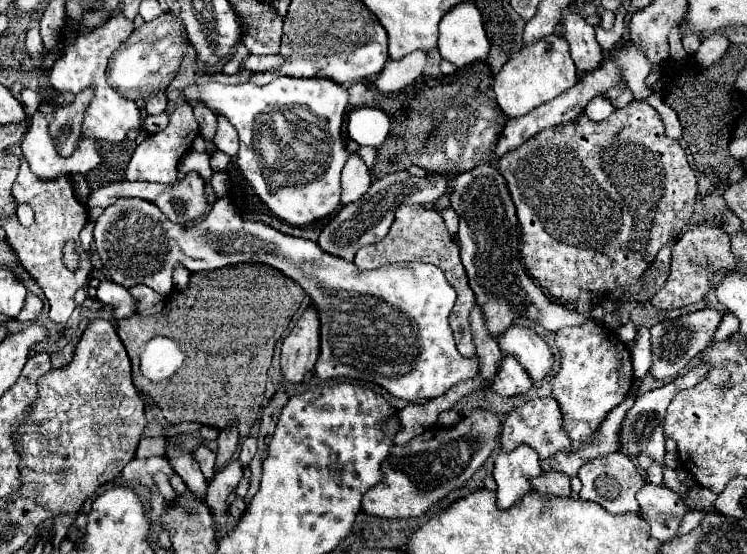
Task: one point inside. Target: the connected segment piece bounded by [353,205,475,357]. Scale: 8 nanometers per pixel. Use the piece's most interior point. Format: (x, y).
(418, 233)

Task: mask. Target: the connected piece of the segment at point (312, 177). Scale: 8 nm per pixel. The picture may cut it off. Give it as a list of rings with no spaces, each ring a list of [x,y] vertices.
[[[277,77],[267,85],[259,85],[255,81],[239,83],[239,85],[223,85],[223,83],[191,83],[183,89],[189,105],[197,101],[215,109],[213,113],[225,115],[239,133],[239,159],[237,165],[243,171],[243,177],[253,185],[255,193],[261,201],[271,209],[271,213],[291,225],[305,225],[315,219],[327,217],[337,211],[341,199],[341,171],[349,157],[345,145],[341,141],[341,123],[343,113],[349,103],[349,93],[337,81],[327,77]]]

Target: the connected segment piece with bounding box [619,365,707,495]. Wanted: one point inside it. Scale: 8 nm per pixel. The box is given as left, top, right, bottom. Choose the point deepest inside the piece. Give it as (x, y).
(642, 433)

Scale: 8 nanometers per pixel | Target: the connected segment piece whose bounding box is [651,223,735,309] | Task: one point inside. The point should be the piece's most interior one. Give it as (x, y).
(706, 247)

